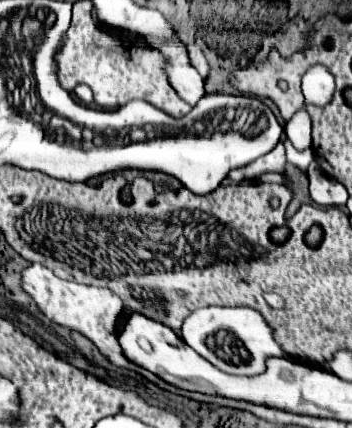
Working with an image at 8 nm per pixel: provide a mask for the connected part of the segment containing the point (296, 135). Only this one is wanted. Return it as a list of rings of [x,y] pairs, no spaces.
[[[299,110],[287,124],[285,134],[297,150],[305,150],[311,146],[311,118],[305,110]]]

